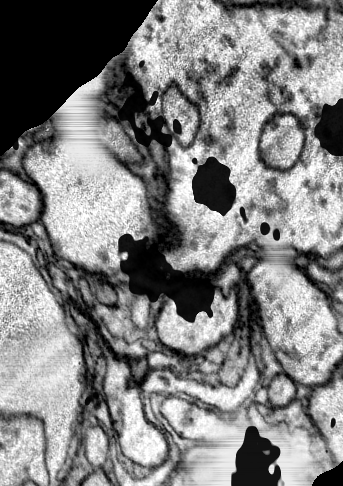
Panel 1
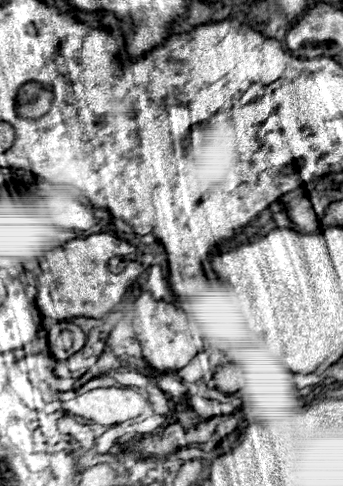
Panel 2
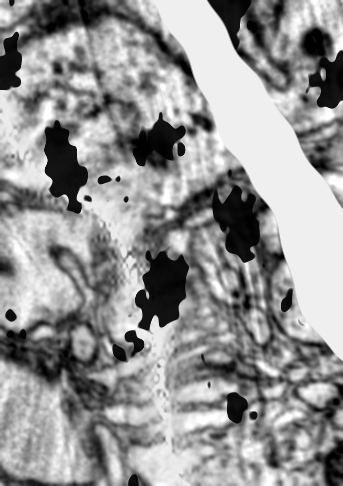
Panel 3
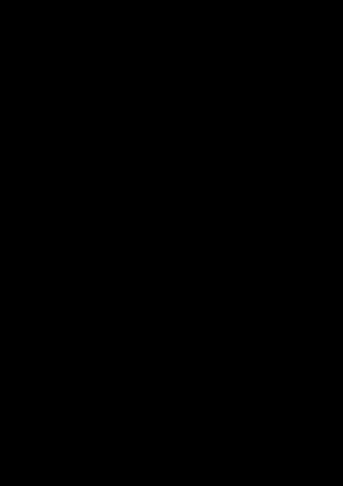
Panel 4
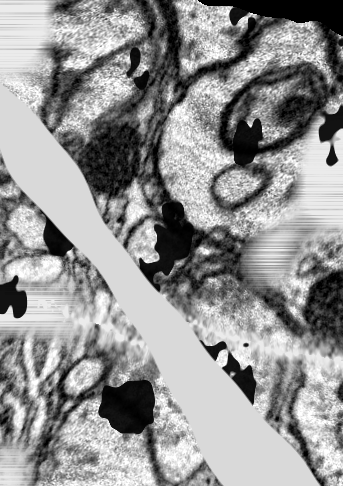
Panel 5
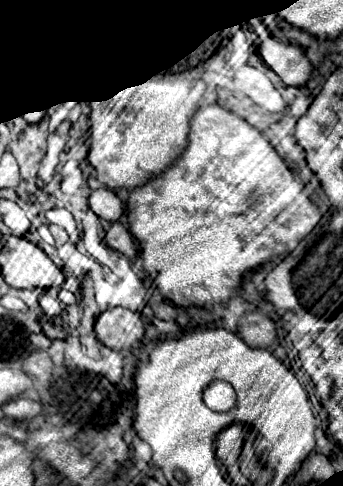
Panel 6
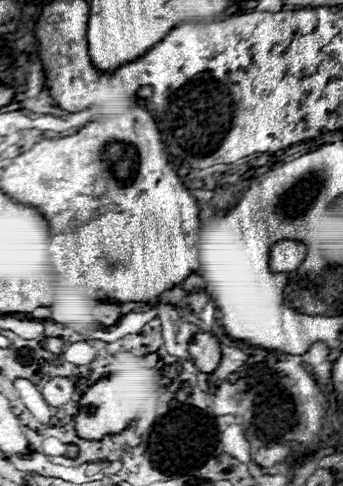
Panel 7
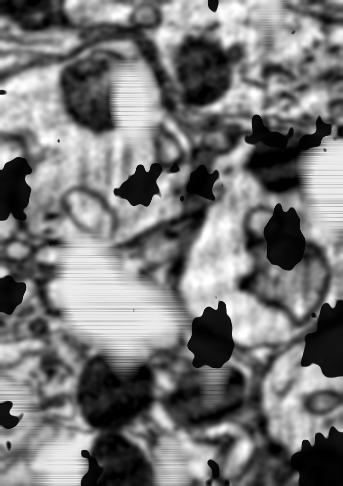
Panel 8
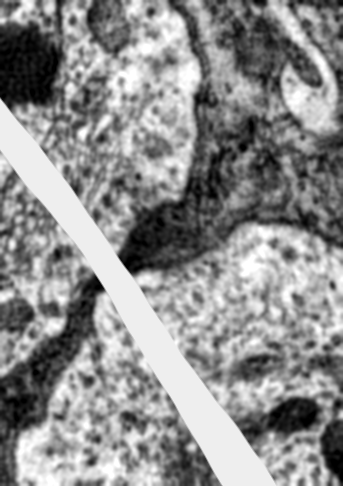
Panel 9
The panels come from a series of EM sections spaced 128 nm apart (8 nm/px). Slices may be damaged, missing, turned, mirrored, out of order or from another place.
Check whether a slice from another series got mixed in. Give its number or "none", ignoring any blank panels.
9

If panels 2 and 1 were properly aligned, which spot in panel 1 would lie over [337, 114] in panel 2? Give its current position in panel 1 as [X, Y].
[170, 38]

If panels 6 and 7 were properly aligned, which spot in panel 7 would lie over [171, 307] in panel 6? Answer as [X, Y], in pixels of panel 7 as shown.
[191, 276]

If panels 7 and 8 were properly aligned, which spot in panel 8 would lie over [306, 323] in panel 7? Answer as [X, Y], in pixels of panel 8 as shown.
[263, 316]

